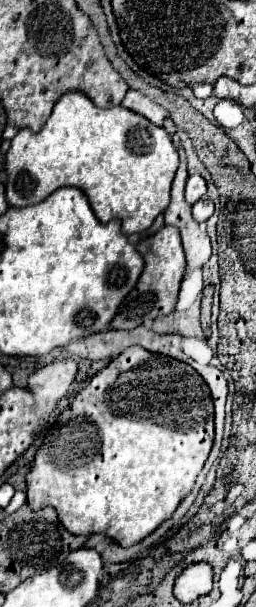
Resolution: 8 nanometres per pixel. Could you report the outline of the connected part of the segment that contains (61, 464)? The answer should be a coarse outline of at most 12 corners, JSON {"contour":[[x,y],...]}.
{"contour":[[130,346],[50,426],[32,510],[134,546],[212,450],[192,366]]}

